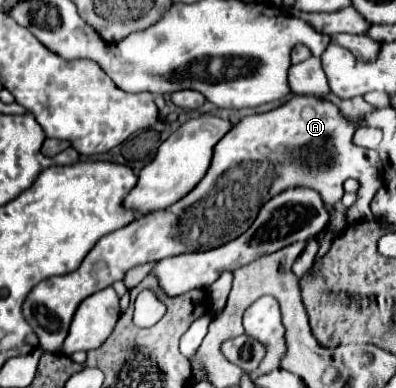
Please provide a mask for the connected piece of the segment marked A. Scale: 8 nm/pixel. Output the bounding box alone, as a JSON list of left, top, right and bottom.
[23,94,379,352]

